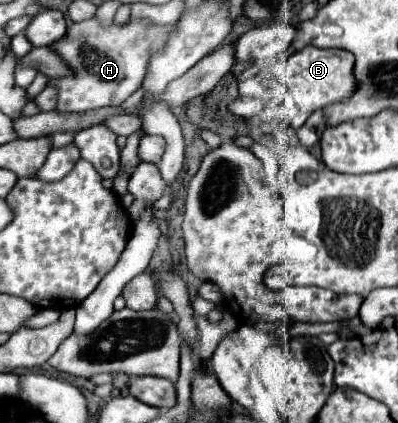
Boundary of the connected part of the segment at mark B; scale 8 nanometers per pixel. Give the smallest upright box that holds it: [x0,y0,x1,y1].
[259,46,357,114]

